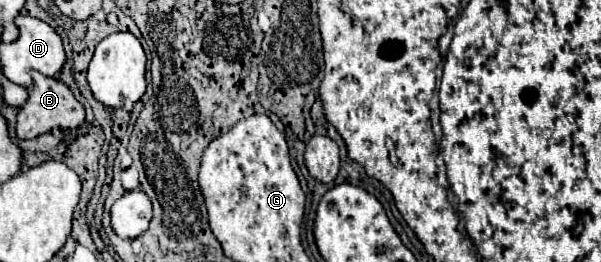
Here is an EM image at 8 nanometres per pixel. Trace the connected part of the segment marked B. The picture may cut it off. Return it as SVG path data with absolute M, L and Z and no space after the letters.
M33 72L33 86L29 88L27 102L17 110L17 138L31 140L39 134L49 132L51 128L77 128L85 122L85 112L81 102L75 100L71 90L57 78L47 78L39 72Z

